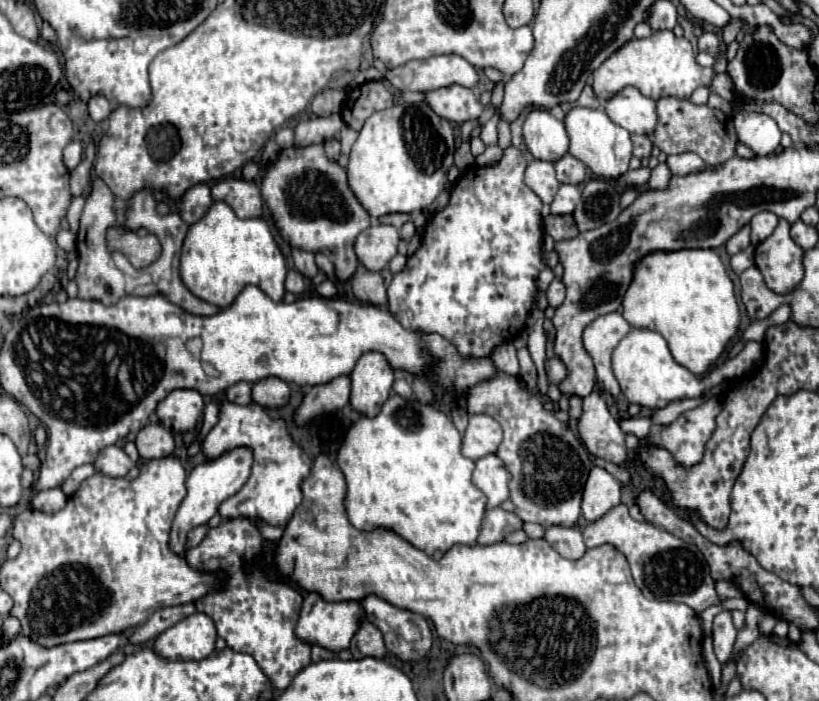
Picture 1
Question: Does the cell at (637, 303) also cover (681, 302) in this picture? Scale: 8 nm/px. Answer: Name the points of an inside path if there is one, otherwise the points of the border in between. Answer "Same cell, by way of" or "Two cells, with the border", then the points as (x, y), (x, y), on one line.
Same cell, by way of (663, 293)

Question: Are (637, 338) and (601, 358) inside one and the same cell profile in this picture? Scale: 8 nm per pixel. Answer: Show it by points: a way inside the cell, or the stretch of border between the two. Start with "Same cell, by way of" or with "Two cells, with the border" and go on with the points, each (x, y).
Two cells, with the border (629, 404), (627, 400), (622, 399), (618, 380), (614, 377), (614, 372), (612, 371), (611, 356), (616, 345), (633, 328)

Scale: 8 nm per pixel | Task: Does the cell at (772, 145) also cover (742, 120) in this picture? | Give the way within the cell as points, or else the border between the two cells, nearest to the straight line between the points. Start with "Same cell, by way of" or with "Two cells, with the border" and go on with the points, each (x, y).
Same cell, by way of (751, 139)

